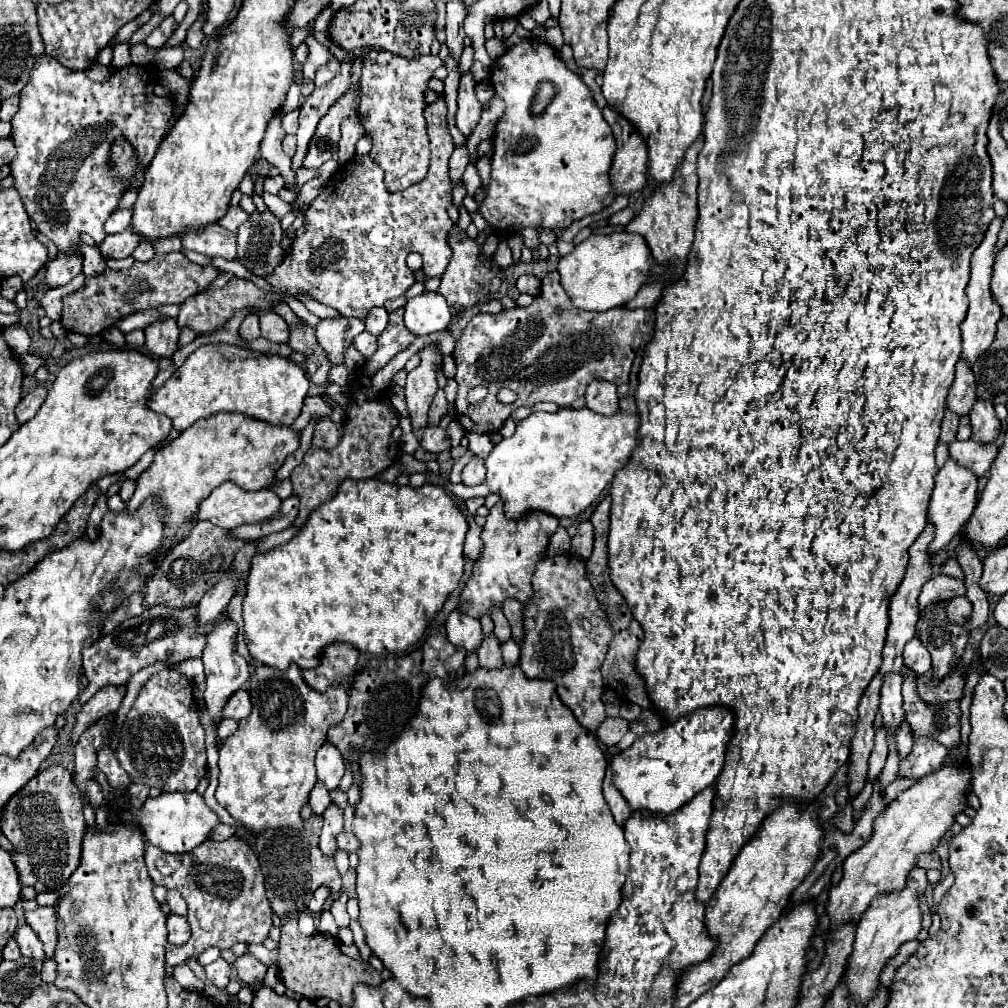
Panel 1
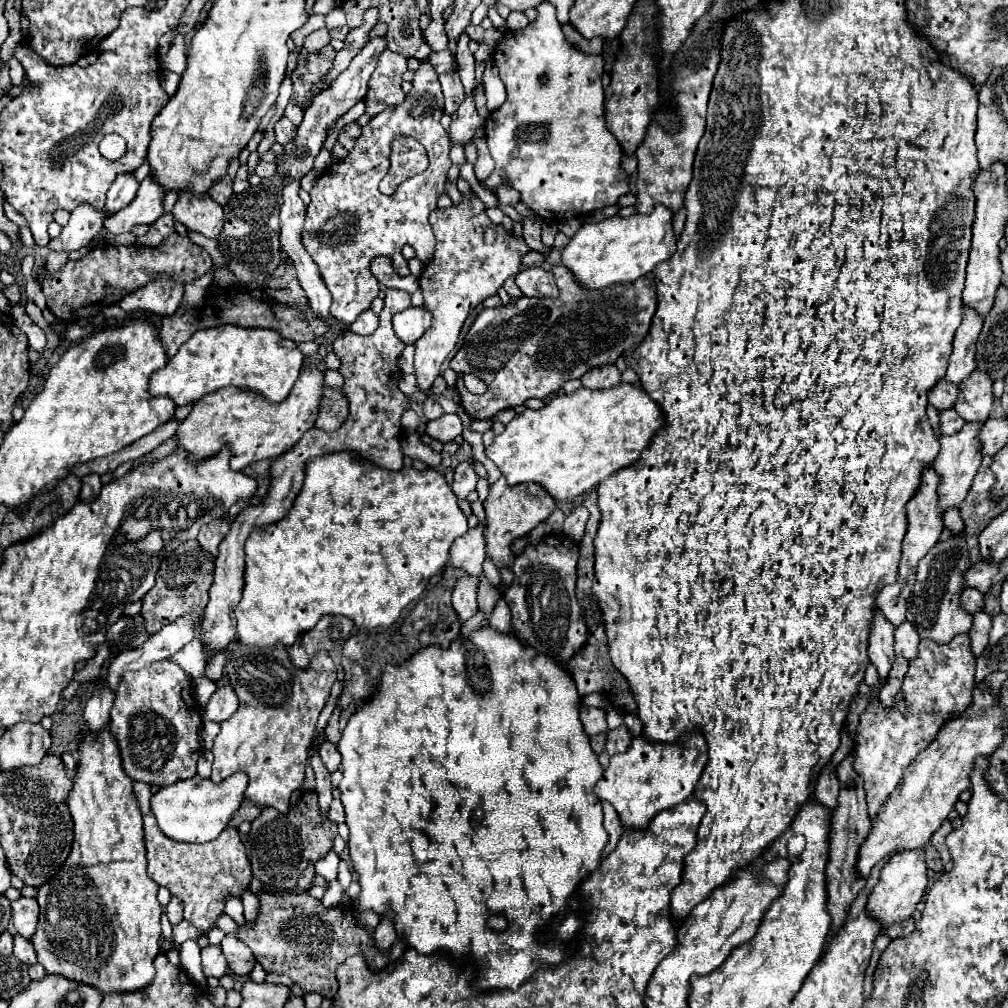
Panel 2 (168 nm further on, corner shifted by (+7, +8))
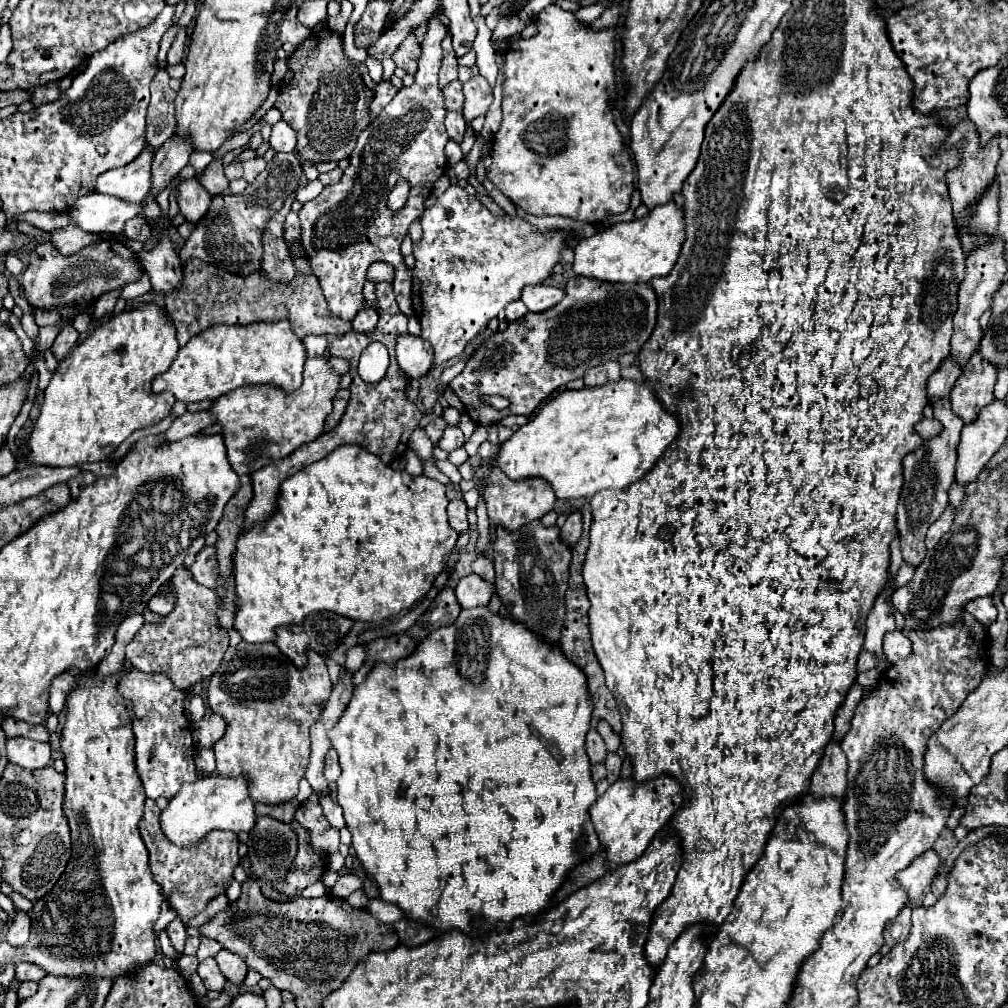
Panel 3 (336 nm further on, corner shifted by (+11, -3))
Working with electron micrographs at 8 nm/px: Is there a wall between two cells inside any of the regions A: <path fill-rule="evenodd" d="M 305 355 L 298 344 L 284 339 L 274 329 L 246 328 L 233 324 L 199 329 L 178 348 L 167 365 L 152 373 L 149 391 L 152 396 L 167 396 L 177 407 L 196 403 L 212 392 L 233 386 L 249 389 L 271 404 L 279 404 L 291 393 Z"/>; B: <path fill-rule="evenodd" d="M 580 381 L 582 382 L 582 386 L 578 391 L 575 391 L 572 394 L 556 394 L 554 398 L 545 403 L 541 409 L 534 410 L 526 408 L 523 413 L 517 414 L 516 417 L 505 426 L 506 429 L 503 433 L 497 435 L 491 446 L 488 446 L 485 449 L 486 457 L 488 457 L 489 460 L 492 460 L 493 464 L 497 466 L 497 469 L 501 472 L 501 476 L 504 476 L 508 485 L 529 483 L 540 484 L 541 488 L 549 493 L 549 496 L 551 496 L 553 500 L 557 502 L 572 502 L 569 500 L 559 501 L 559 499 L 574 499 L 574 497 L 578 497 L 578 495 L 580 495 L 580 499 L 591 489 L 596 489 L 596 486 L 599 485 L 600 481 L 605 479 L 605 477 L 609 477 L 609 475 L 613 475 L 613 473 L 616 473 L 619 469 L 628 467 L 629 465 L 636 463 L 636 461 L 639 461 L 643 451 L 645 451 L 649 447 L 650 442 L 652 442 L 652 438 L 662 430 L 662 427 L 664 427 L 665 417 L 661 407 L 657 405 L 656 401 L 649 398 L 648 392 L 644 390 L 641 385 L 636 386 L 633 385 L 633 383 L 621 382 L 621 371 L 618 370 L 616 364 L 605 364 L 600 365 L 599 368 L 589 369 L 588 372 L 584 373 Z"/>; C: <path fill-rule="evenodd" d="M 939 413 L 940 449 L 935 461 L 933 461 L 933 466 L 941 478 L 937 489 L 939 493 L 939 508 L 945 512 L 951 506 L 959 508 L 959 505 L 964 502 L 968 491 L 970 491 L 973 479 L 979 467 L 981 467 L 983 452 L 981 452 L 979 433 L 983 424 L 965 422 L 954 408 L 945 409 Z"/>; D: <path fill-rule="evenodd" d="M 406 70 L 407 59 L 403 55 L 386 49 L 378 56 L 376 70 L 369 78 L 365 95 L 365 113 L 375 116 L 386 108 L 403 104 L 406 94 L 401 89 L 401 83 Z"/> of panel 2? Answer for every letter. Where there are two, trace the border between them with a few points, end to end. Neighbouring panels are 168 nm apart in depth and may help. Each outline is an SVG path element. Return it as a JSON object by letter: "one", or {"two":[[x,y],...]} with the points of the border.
{"A":"one","B":{"two":[[621,382],[606,389],[581,387]]},"C":{"two":[[965,422],[956,432],[941,436]]},"D":"one"}

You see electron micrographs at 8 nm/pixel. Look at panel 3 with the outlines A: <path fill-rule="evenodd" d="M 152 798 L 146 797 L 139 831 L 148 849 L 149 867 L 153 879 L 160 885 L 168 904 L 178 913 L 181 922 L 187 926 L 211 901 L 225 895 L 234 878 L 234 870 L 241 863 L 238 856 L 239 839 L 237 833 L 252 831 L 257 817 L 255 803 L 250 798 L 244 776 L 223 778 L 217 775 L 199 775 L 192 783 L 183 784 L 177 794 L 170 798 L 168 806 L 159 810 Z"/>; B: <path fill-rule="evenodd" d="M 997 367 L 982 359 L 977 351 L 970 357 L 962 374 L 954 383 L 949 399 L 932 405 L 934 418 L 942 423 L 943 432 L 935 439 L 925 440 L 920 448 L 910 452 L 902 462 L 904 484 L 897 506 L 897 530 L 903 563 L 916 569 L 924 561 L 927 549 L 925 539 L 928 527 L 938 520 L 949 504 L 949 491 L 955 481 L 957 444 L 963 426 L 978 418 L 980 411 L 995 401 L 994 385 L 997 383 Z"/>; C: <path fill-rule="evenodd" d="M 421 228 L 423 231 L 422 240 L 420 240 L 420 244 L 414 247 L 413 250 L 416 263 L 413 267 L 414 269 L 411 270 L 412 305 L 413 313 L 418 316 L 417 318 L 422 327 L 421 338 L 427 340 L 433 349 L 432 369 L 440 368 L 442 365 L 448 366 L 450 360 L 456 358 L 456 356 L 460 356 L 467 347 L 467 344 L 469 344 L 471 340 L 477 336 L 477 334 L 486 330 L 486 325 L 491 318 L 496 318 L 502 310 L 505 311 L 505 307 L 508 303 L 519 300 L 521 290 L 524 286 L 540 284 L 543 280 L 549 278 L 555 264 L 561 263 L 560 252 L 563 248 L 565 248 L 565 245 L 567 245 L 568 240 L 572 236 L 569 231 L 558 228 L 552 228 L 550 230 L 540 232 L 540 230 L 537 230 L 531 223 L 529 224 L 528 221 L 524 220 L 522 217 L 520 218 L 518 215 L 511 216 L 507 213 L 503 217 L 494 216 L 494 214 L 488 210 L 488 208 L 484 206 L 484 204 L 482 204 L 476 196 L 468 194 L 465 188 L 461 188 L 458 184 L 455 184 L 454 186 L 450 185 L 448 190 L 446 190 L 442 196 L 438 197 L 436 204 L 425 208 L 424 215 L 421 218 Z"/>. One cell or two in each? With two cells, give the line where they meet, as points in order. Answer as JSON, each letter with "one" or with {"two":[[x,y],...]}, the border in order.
{"A":{"two":[[161,810],[159,828],[178,847],[195,846],[215,830],[236,833]]},"B":{"two":[[949,399],[951,411],[965,424]]},"C":"one"}

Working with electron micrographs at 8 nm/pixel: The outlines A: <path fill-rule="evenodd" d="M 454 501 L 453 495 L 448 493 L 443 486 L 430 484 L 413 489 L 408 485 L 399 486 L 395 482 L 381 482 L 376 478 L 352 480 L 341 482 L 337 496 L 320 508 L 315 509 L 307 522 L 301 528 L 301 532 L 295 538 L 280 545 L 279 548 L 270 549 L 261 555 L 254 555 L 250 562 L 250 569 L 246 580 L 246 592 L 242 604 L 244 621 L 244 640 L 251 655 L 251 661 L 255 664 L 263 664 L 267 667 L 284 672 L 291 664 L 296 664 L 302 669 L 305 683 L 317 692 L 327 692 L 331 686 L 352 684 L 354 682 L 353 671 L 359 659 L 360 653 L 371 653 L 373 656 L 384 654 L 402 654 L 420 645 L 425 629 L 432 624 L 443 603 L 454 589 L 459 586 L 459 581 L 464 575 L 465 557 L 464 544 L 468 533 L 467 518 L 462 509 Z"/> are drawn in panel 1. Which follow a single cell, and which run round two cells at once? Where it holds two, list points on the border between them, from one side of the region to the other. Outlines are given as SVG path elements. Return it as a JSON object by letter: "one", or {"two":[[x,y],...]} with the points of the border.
{"A":{"two":[[360,652],[347,642],[334,642],[323,651],[318,665],[314,668],[302,670]]}}

